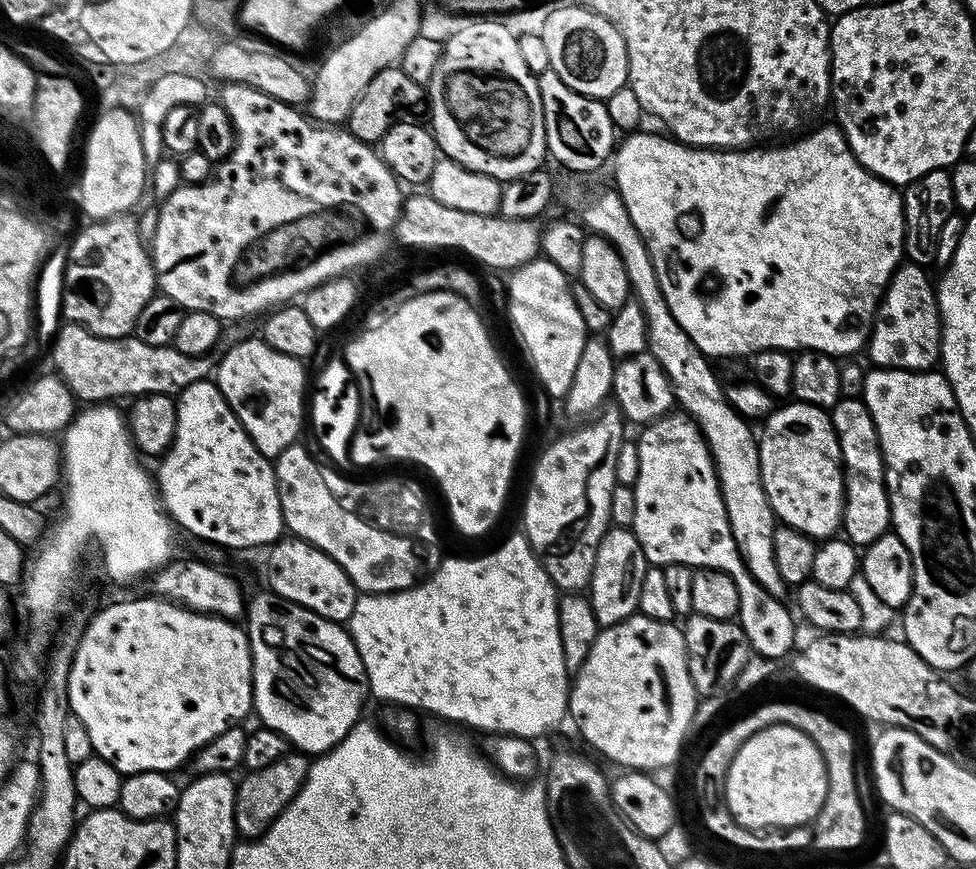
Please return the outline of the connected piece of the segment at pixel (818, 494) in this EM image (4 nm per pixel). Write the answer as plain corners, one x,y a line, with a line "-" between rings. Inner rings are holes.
788,402
785,408
777,407
763,421
764,433
758,436
760,445
760,477
766,490
772,512
785,528
793,528
823,542
841,531
845,516
844,466
840,462
840,443
832,425
831,415
818,406

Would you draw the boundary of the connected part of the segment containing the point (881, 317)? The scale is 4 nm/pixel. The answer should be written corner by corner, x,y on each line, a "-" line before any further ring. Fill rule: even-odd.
911,262
901,263
892,281
884,290
880,306
876,310
876,319
872,325
866,345
866,353
878,368
904,368
908,372
922,372
937,367
940,359
940,306
936,303
936,288
928,281
923,267

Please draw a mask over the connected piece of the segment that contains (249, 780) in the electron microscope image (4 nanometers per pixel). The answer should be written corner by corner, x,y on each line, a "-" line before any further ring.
292,750
279,756
270,766
253,768
248,777
236,785
236,830
241,837
259,838
268,831
268,825
281,816
288,803
300,792
304,780
308,777
310,760
307,755

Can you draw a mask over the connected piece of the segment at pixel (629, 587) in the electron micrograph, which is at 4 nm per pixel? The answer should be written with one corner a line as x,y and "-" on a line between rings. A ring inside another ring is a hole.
609,527
594,558
594,574
590,585
592,612
600,626
622,622
639,609
642,582
649,567
635,532
631,528

